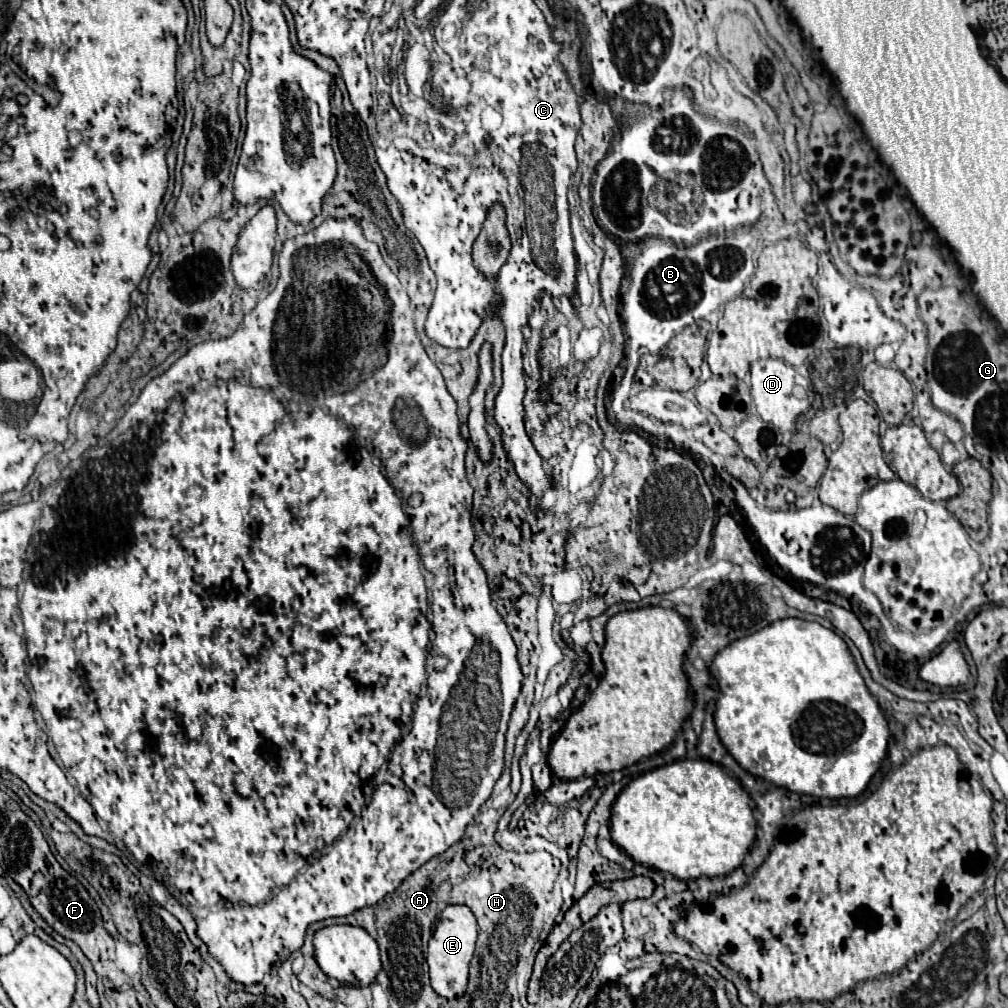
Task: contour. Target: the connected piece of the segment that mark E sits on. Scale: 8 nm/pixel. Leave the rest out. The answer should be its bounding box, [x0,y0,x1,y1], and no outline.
[427,905,477,999]

